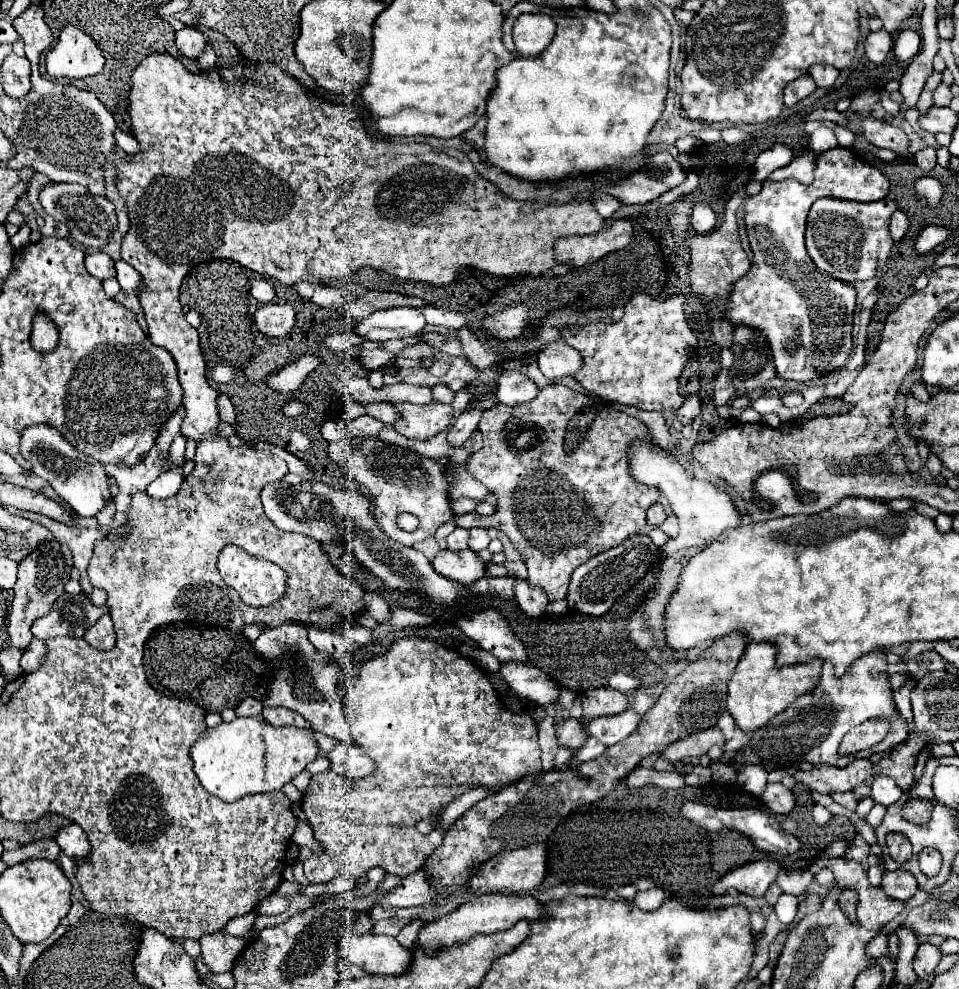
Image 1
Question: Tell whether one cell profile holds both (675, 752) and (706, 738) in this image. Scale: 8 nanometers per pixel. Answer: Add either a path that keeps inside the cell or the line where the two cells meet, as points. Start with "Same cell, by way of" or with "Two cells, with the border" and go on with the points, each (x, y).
Same cell, by way of (690, 745)

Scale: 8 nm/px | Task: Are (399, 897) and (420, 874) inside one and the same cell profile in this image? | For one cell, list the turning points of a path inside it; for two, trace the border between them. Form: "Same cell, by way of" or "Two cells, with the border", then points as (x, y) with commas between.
Same cell, by way of (400, 898)

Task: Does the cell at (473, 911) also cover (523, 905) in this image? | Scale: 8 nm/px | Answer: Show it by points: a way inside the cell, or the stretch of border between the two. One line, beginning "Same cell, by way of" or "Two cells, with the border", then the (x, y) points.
Same cell, by way of (498, 911)

